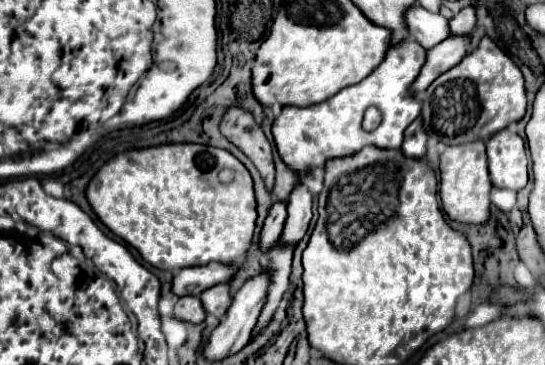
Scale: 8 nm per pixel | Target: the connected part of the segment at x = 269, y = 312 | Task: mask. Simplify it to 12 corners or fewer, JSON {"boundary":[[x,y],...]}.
{"boundary":[[280,241],[262,257],[268,273],[268,297],[252,339],[268,327],[288,289],[294,249]]}

